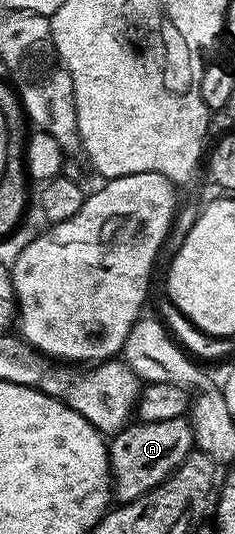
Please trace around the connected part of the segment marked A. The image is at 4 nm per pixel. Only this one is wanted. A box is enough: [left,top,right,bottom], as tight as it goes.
[108,417,195,503]

